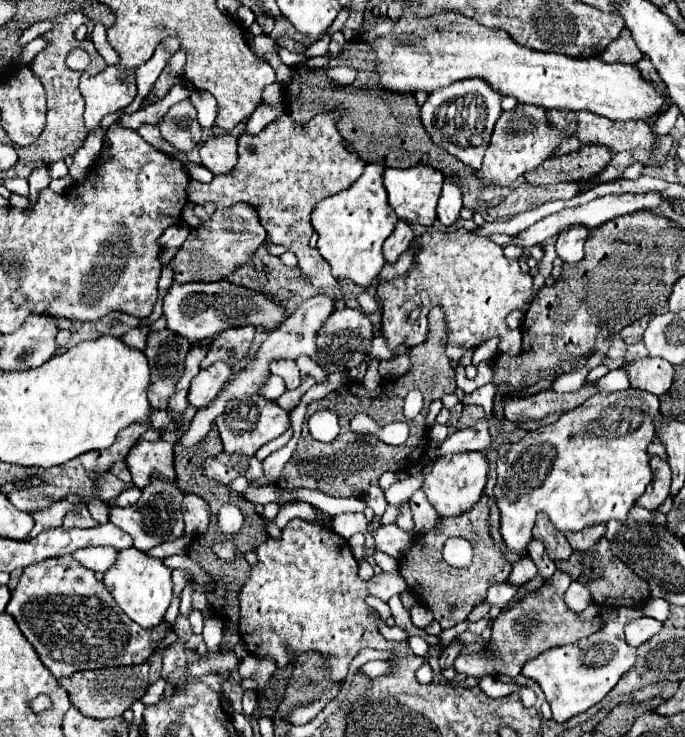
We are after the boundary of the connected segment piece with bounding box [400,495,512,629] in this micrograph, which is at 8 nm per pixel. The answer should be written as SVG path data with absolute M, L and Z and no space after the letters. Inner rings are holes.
M482 495L480 501L464 515L456 519L442 519L438 531L418 535L410 551L400 561L400 575L408 583L408 589L416 593L422 605L426 603L426 607L434 613L434 619L440 623L442 629L450 629L462 623L470 615L470 611L486 599L486 591L492 583L502 583L508 579L510 569L512 565L502 559L490 537L490 507L486 495ZM448 537L462 537L472 545L474 557L468 567L456 569L444 561L442 547ZM450 605L456 605L456 609L450 609Z

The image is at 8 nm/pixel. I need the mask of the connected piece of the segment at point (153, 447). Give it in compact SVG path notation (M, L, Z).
M140 441L134 445L126 457L126 465L132 473L134 485L144 489L152 479L174 481L172 465L172 443L168 441Z

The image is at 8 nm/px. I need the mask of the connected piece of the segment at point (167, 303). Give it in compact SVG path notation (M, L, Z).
M174 281L162 301L162 311L166 317L166 329L174 331L176 335L182 335L190 343L226 331L228 327L254 325L260 331L272 331L282 323L282 319L286 319L282 315L284 309L272 299L268 299L266 295L250 291L246 287L232 285L228 281L216 281L216 283L176 283Z

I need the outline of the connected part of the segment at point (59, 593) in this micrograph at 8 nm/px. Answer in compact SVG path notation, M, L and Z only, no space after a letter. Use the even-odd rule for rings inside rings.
M72 555L44 559L44 563L26 567L12 591L6 611L14 617L22 635L56 679L70 677L84 669L140 665L154 653L156 643L172 631L166 629L164 623L148 631L132 623L132 619L120 611L110 591L94 577L94 571L76 563Z

